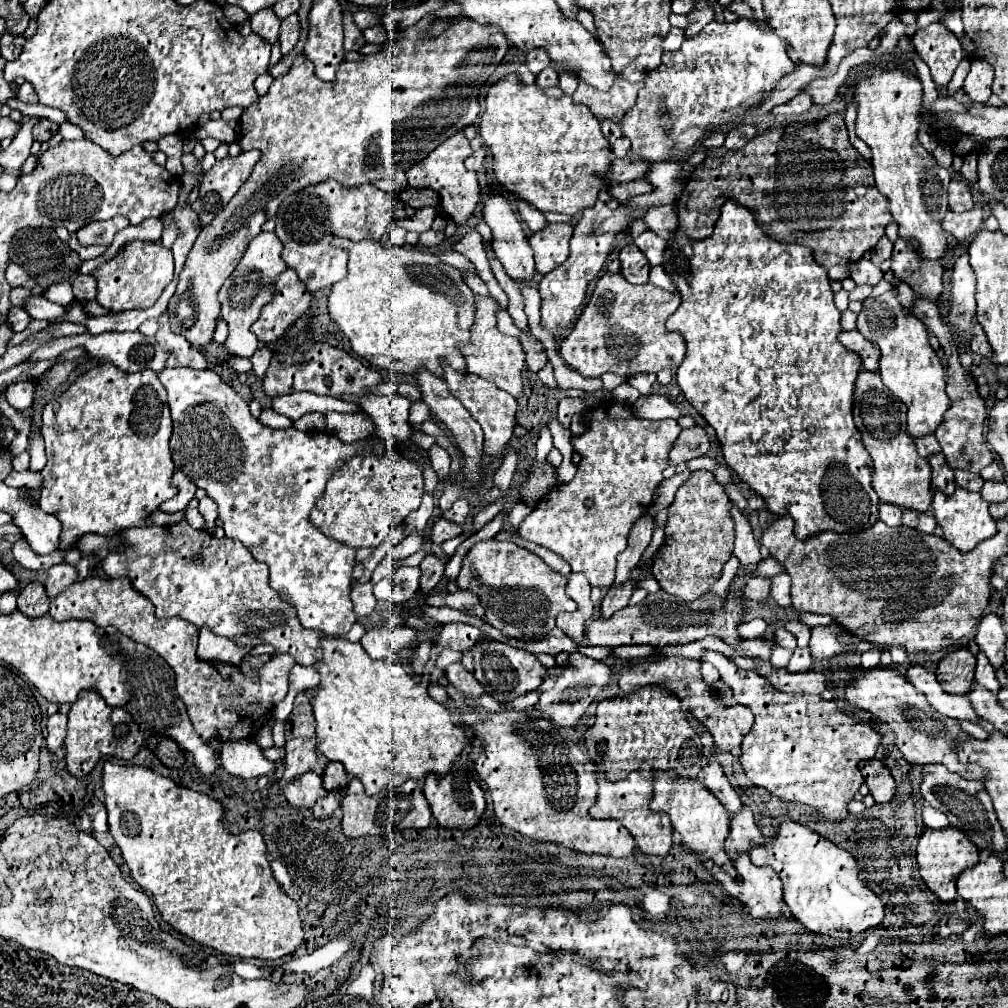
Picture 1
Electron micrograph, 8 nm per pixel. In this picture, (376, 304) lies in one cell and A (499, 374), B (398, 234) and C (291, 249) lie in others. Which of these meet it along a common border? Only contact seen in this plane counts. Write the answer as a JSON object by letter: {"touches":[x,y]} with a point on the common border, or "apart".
{"A":{"touches":[469,334]},"B":{"touches":[384,244]},"C":{"touches":[347,252]}}

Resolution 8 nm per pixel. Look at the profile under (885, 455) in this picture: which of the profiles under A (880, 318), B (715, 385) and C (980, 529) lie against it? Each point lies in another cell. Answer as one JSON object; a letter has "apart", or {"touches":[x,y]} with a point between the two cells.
{"A":{"touches":[899,400]},"B":{"touches":[860,438]},"C":{"touches":[931,499]}}

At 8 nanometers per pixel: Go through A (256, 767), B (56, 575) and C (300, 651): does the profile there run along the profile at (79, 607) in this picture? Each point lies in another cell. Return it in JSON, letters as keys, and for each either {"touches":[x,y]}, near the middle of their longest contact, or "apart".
{"A":{"touches":[237,739]},"B":{"touches":[64,590]},"C":{"touches":[152,602]}}

